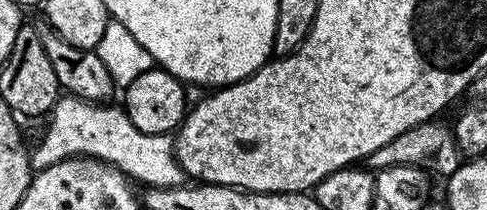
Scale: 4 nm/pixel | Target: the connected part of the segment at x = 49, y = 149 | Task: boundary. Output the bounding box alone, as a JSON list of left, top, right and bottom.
[31,94,185,188]

